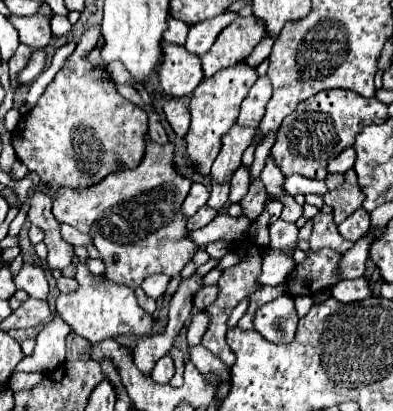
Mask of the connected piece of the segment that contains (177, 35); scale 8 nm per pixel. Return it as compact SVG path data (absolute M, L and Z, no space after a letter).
M169 18L169 28L165 30L163 40L165 40L165 42L171 42L171 44L185 44L187 32L189 32L189 26L187 26L187 24L183 24L181 20Z

